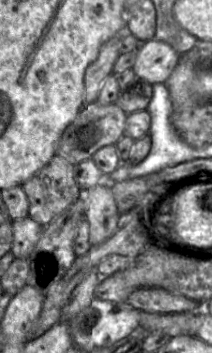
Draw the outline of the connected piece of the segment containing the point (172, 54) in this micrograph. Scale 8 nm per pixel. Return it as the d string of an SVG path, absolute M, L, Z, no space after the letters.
M156 38L140 44L132 67L140 80L164 83L179 61L180 54L168 43Z

